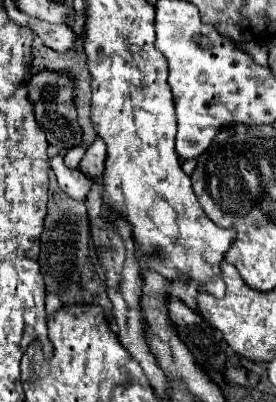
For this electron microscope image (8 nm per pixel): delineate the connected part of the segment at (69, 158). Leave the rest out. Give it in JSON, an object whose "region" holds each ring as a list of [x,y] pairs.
{"region":[[[74,146],[74,148],[70,148],[68,152],[66,152],[66,156],[64,156],[64,164],[68,166],[68,168],[78,168],[80,166],[80,160],[82,160],[82,156],[84,156],[84,148],[82,146]]]}

